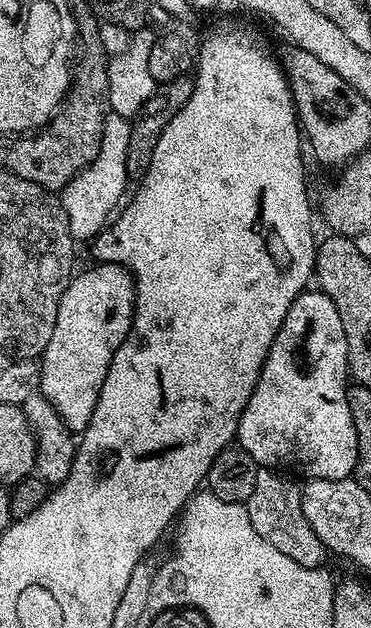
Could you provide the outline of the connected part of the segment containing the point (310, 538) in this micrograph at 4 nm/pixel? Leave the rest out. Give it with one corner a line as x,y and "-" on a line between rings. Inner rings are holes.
276,470
257,471
254,494
250,494
246,505
250,522
254,530
258,530
258,534
262,534
262,538
270,542
270,546
282,550
286,558
294,558
294,562
307,568
319,568
325,563
325,546
318,534
314,534
310,522
306,522
306,514
302,514
301,485
296,485
295,479
292,481
287,478
292,479

